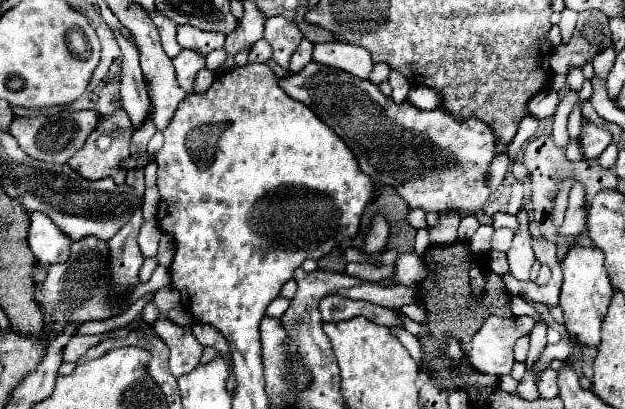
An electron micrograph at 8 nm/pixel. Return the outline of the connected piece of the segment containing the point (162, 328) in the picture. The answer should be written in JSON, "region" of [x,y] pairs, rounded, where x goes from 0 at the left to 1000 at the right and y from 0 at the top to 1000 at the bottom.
{"region":[[[254,775],[245,790],[245,804],[267,839],[267,848],[274,858],[270,892],[274,892],[274,912],[280,922],[299,917],[299,912],[306,912],[306,902],[312,902],[318,892],[325,844],[309,824],[306,809],[267,785],[264,775]]]}

